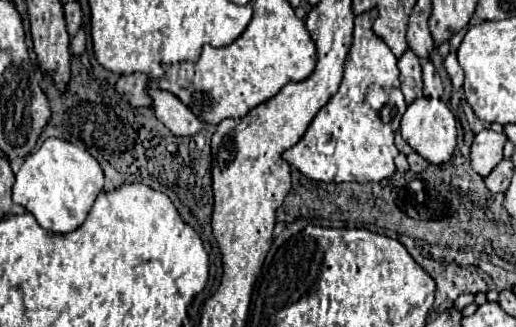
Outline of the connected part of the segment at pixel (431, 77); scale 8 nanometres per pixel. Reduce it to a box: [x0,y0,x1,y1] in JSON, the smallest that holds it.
[422,61,444,99]

